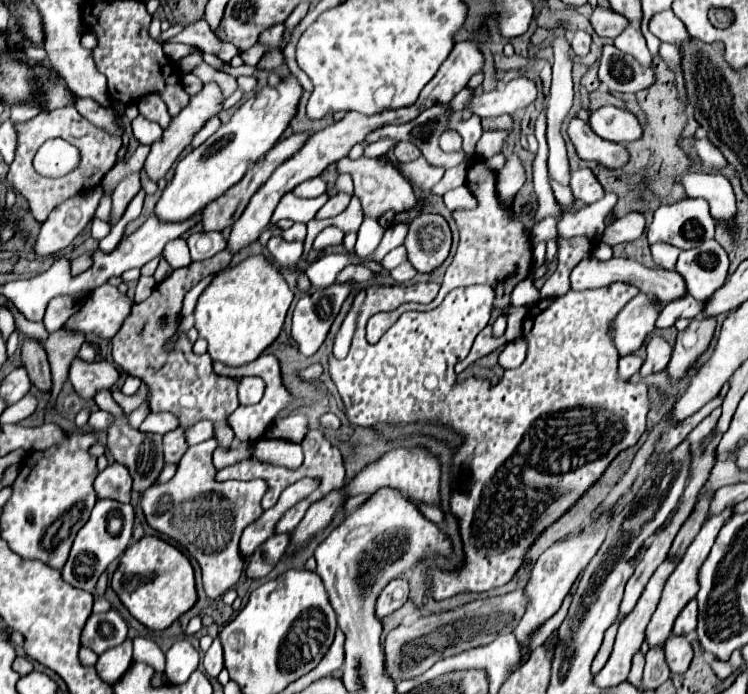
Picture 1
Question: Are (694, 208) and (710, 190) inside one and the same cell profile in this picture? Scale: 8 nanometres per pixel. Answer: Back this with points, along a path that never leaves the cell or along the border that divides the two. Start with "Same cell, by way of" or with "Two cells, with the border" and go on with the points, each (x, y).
Two cells, with the border (686, 197), (705, 199), (709, 203), (710, 213), (712, 214), (712, 217), (714, 217), (714, 219), (718, 223)

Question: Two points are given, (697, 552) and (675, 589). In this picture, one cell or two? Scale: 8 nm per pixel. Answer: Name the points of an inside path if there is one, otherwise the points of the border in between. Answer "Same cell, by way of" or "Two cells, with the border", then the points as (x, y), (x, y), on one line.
Same cell, by way of (689, 571)

